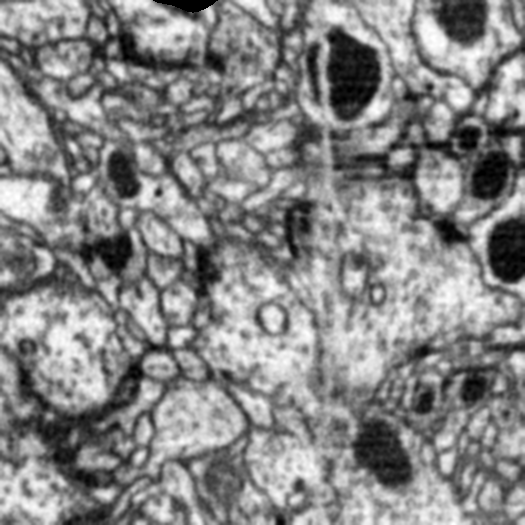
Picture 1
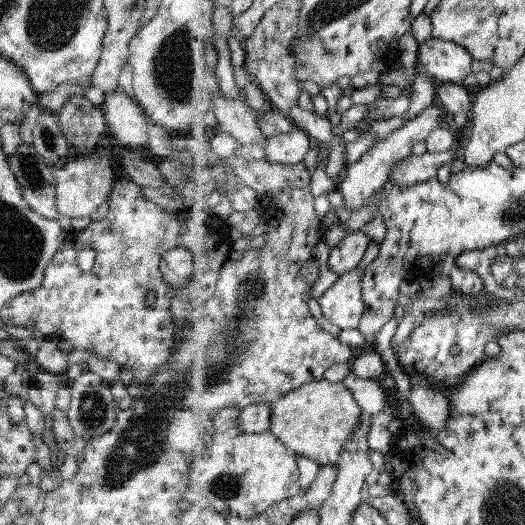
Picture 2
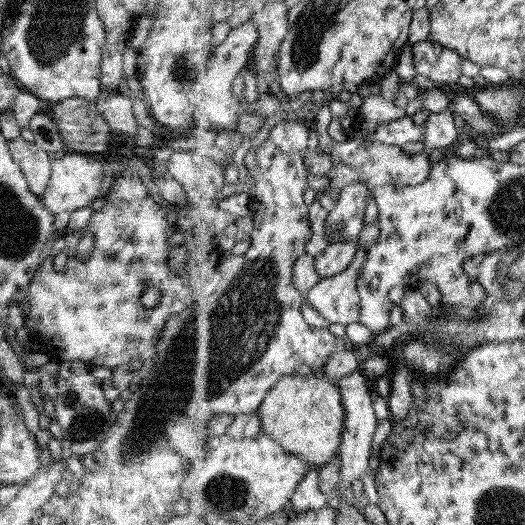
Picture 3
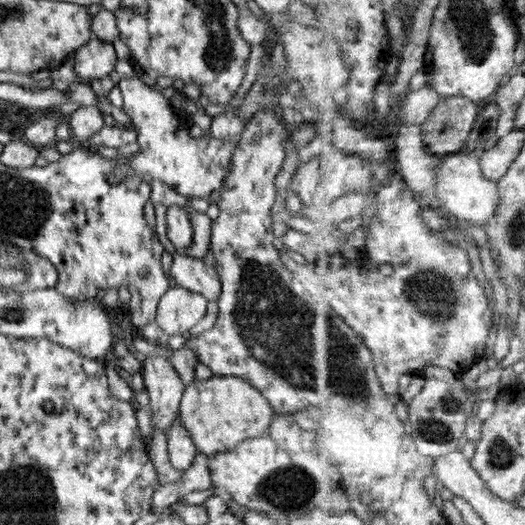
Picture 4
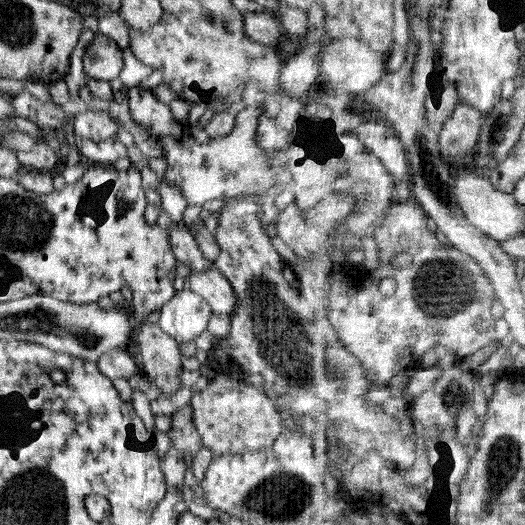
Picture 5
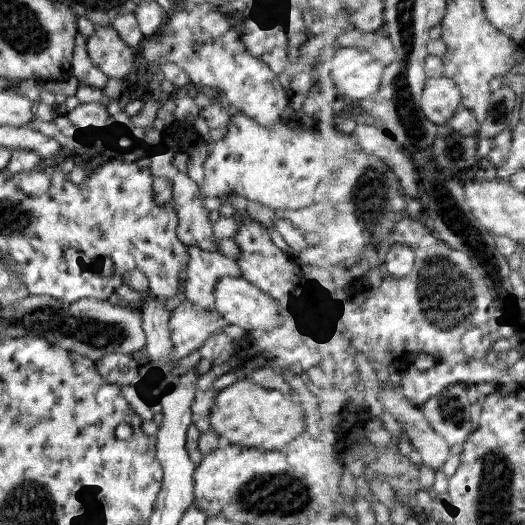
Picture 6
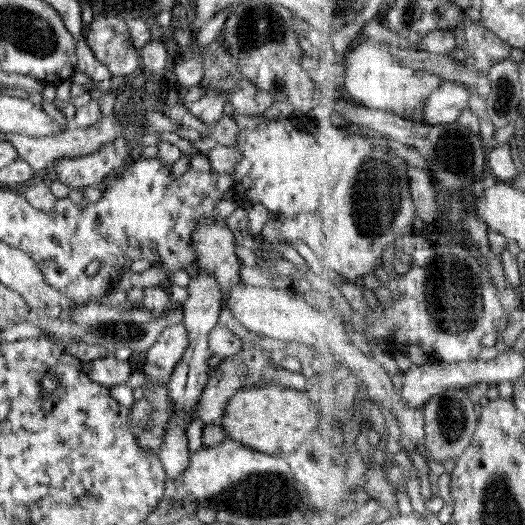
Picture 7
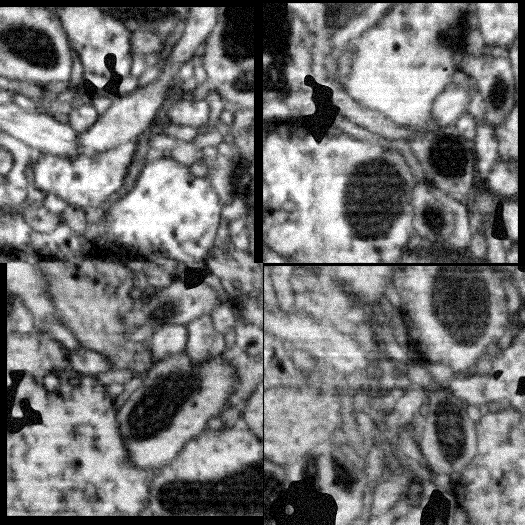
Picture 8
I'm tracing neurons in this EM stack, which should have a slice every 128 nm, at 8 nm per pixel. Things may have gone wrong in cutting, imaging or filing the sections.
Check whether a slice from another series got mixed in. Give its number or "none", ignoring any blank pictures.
none

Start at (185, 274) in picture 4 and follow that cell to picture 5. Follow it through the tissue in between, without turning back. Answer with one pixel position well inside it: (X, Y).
(212, 285)

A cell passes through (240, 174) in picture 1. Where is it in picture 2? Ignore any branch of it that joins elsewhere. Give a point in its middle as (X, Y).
(287, 149)

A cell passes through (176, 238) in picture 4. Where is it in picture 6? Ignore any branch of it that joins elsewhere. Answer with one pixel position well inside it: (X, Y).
(205, 268)

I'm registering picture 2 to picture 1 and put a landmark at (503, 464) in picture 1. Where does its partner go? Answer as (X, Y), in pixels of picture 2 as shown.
(10, 463)

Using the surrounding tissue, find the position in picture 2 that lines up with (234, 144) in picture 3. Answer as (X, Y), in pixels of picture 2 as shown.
(232, 141)

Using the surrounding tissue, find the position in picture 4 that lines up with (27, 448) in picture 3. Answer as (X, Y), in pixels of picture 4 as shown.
(491, 452)

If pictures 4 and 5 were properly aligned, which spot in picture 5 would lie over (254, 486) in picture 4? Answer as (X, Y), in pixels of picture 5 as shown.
(250, 493)

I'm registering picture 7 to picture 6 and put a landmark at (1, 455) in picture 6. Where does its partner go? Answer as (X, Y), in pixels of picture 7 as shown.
(1, 455)

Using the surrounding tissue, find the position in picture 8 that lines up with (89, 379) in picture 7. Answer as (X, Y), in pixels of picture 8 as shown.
(95, 370)

